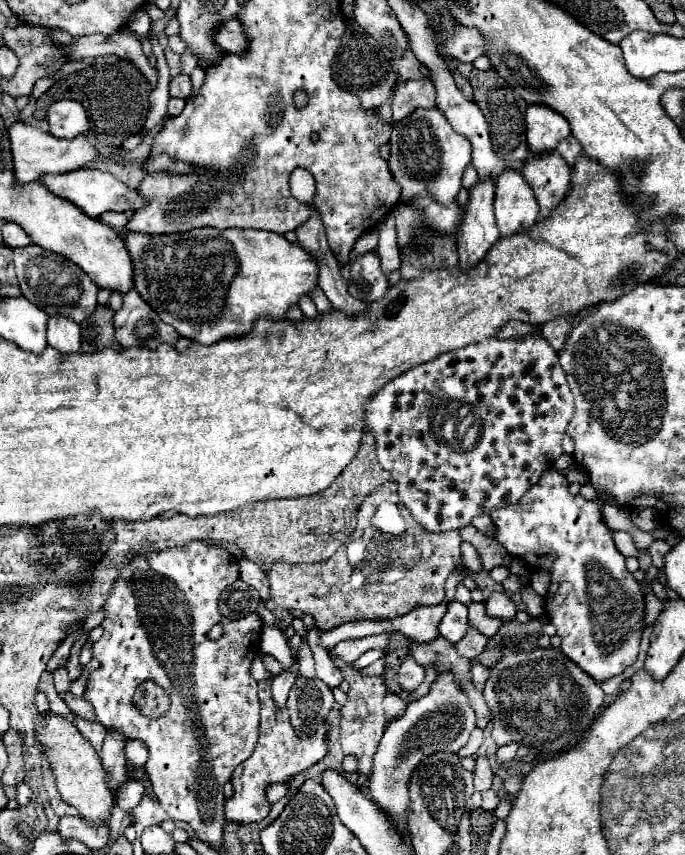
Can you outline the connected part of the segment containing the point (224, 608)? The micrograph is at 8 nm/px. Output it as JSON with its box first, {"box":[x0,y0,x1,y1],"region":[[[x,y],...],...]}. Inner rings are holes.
{"box":[219,580,261,618],"region":[[[237,580],[221,594],[219,610],[227,618],[241,618],[255,612],[259,608],[259,602],[261,602],[259,592],[247,586],[243,580]]]}

